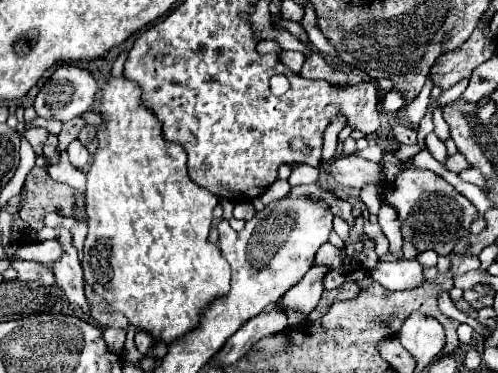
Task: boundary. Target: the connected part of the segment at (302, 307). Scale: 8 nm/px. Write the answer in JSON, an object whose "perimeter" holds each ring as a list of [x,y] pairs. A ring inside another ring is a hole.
{"perimeter":[[[311,267],[305,273],[305,277],[297,285],[293,285],[293,289],[289,289],[285,297],[281,297],[281,301],[277,301],[277,307],[281,307],[285,313],[295,311],[295,313],[309,315],[317,307],[319,297],[323,293],[321,279],[325,273],[327,267]]]}

